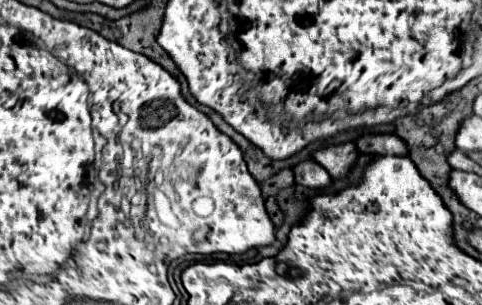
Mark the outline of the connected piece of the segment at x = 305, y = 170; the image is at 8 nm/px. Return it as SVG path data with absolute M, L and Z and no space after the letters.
M313 160L295 164L293 174L295 174L295 182L307 188L325 188L331 184L331 176L327 174L327 170Z

